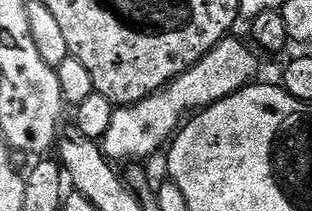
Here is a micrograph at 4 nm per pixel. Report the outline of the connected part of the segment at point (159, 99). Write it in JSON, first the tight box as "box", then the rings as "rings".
{"box":[102,38,257,162],"rings":[[[225,38],[214,45],[193,68],[176,77],[167,88],[131,106],[117,107],[102,139],[103,153],[108,160],[144,162],[147,156],[154,155],[160,147],[163,149],[173,139],[174,133],[182,124],[180,116],[187,117],[197,110],[209,108],[222,98],[232,96],[253,83],[257,79],[257,53],[247,43],[244,45],[242,41],[232,39]]]}

